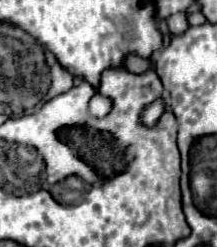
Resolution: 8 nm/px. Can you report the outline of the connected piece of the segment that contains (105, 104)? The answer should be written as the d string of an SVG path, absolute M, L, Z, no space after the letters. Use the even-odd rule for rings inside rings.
M95 94L95 96L91 98L89 110L91 110L91 114L93 114L93 116L101 118L101 116L109 114L109 112L111 112L111 108L113 108L113 102L111 102L111 98L107 98L107 96L101 96L101 94Z

